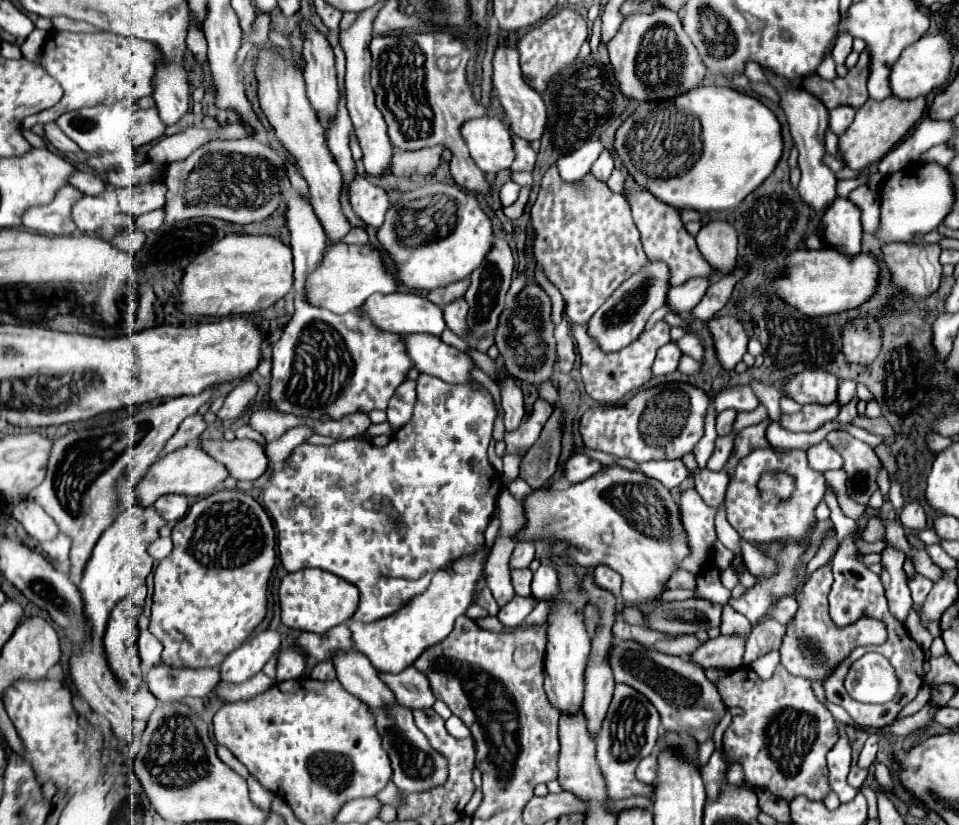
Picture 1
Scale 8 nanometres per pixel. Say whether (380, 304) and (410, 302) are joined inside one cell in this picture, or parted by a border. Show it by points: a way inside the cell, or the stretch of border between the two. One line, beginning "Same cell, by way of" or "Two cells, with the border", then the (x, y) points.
Same cell, by way of (395, 305)

